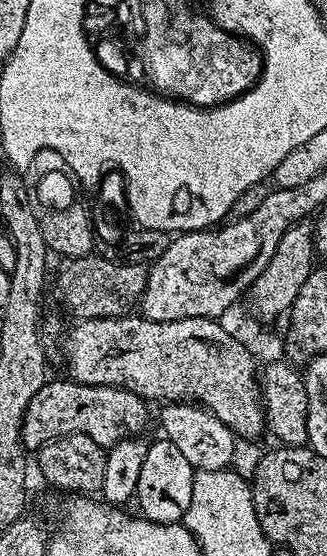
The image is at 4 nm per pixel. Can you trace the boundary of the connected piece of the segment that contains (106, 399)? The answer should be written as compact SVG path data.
M48 380L29 404L23 416L21 437L28 451L38 451L46 442L64 438L66 434L87 434L104 448L116 446L121 440L142 435L147 426L144 399L118 386L87 386L84 382Z

